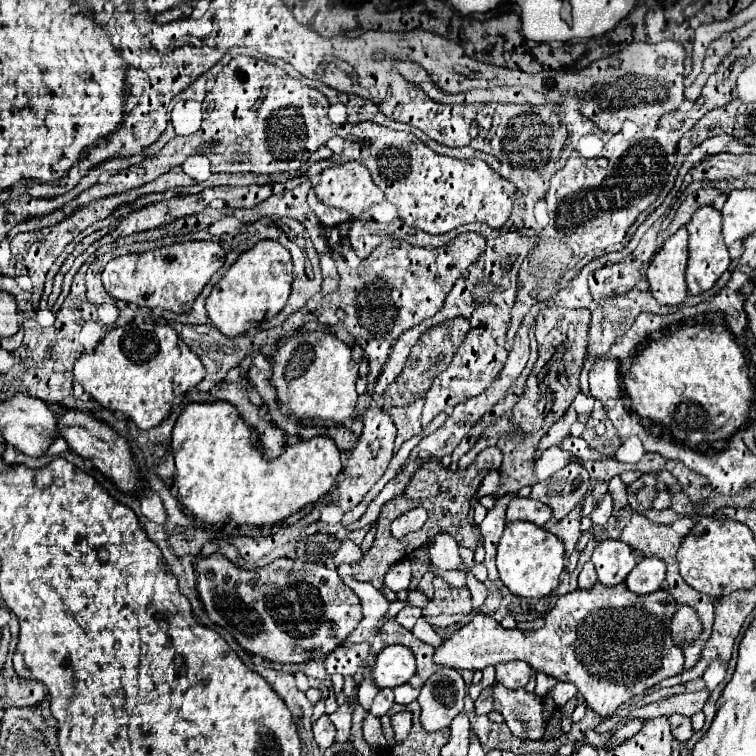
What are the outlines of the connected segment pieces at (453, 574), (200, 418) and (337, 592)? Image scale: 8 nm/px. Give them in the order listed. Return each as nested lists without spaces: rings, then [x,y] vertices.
[[[438,570],[438,575],[442,577],[450,585],[460,588],[466,585],[466,576],[460,571],[441,571]]]
[[[228,402],[188,404],[174,424],[172,452],[176,460],[176,488],[180,504],[188,508],[194,518],[206,524],[224,520],[232,520],[240,526],[278,524],[284,518],[296,514],[306,504],[316,504],[336,484],[336,478],[342,472],[340,450],[328,436],[314,436],[312,440],[288,446],[282,456],[274,460],[264,460],[260,456],[256,434],[252,436],[252,428],[244,424],[244,420],[238,416],[238,410]]]
[[[212,554],[208,558],[198,558],[196,572],[200,582],[198,594],[210,620],[230,632],[246,652],[258,654],[270,662],[300,664],[310,660],[326,660],[328,654],[346,642],[362,620],[362,606],[356,592],[340,580],[336,570],[330,570],[324,564],[280,558],[260,570],[244,570],[224,556]]]

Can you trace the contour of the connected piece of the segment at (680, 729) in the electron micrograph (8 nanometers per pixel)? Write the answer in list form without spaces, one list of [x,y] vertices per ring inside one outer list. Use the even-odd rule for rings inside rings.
[[[672,714],[670,716],[670,728],[672,728],[674,740],[678,740],[681,743],[686,742],[694,734],[692,726],[690,726],[690,718],[680,716],[680,714]]]

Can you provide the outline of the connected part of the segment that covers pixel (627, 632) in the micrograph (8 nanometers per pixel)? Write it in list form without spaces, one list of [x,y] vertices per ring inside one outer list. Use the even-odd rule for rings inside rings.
[[[596,582],[588,590],[560,596],[556,606],[546,614],[544,628],[538,632],[506,630],[494,618],[476,614],[434,652],[434,660],[436,664],[468,670],[524,660],[536,672],[546,672],[560,682],[574,684],[590,710],[602,718],[610,718],[632,696],[644,694],[664,678],[682,672],[684,656],[670,640],[668,616],[672,610],[668,606],[676,606],[668,590],[634,594],[626,582],[610,588]]]

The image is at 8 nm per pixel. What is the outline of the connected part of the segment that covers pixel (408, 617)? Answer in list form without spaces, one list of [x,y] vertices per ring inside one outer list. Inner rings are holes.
[[[406,602],[404,608],[396,614],[396,622],[402,624],[404,628],[408,628],[408,630],[414,628],[414,624],[416,624],[418,618],[422,618],[422,608],[412,606],[412,604],[408,604],[408,602]]]

